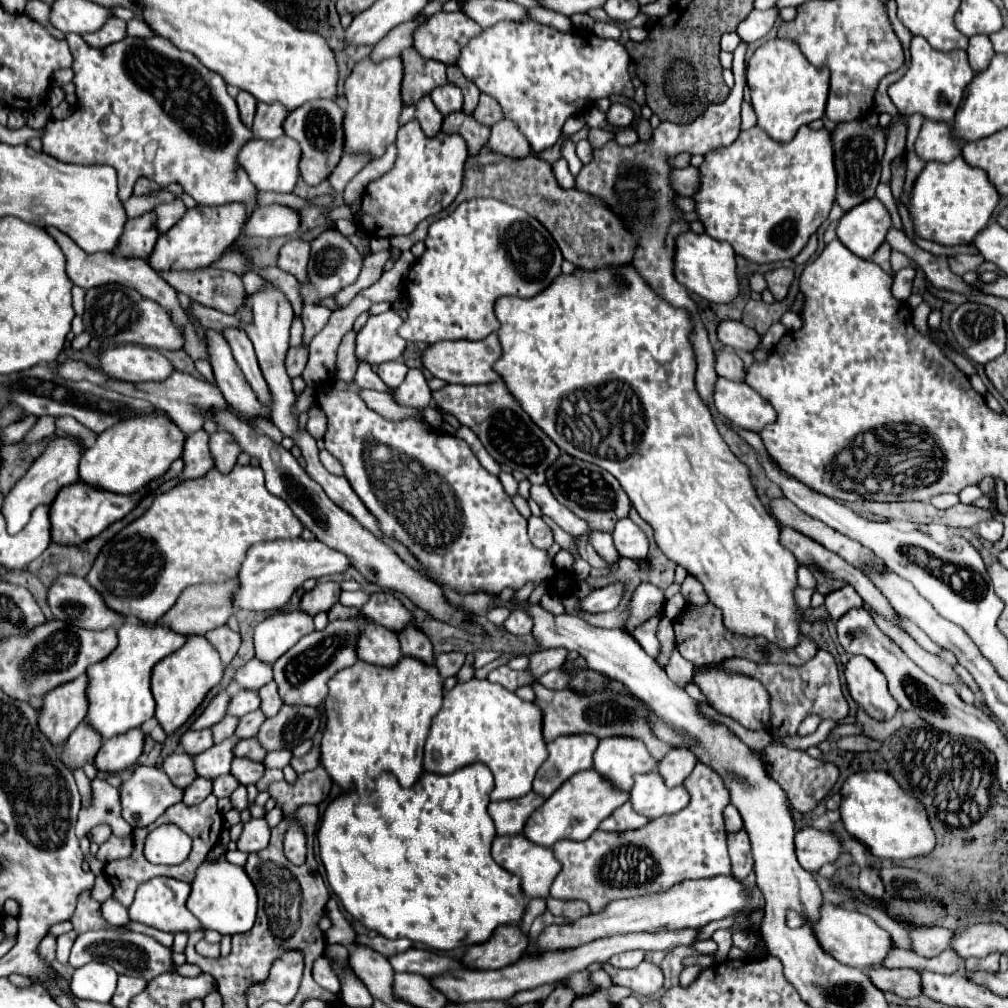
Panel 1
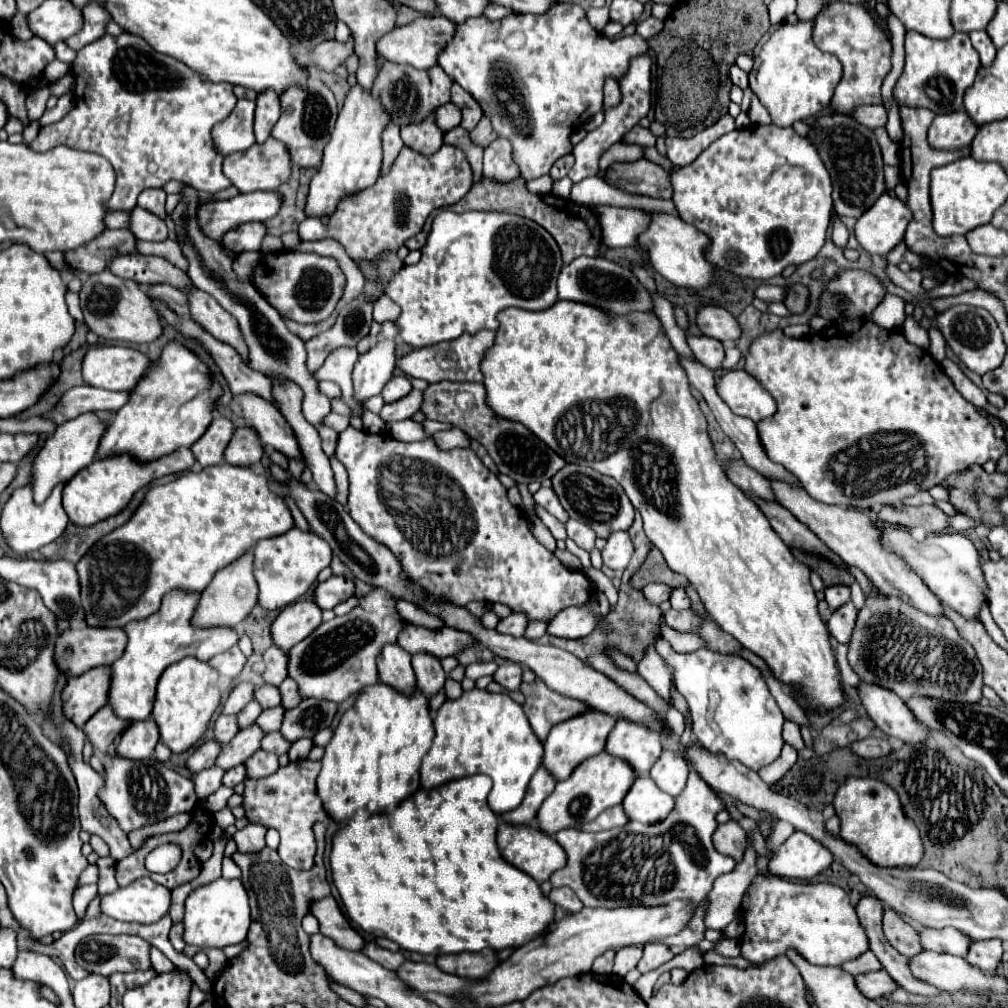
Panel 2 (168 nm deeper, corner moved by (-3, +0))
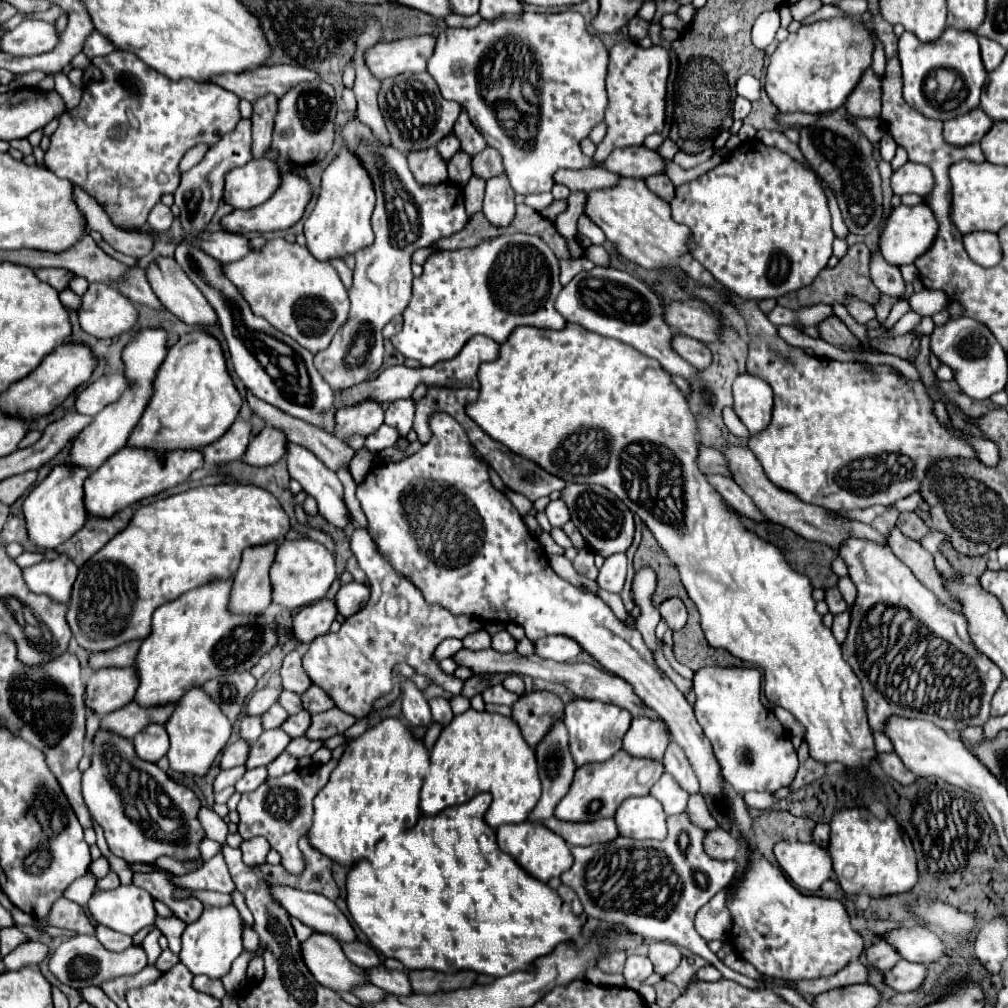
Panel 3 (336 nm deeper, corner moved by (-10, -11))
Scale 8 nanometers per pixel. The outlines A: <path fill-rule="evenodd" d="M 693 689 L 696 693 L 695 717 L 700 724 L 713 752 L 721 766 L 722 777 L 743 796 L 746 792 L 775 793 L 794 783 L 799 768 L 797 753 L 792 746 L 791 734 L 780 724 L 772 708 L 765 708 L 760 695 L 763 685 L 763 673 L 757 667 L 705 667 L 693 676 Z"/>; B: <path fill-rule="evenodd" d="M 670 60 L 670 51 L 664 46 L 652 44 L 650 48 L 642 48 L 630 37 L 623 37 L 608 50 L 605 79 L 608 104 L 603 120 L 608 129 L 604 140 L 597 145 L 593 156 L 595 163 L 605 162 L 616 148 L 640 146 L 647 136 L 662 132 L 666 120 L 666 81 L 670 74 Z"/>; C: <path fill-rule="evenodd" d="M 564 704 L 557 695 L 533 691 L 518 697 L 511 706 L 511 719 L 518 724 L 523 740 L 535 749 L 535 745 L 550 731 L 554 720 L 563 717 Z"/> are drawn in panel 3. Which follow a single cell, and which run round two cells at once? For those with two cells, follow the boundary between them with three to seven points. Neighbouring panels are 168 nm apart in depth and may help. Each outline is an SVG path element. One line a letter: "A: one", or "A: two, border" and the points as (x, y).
A: one
B: one
C: one

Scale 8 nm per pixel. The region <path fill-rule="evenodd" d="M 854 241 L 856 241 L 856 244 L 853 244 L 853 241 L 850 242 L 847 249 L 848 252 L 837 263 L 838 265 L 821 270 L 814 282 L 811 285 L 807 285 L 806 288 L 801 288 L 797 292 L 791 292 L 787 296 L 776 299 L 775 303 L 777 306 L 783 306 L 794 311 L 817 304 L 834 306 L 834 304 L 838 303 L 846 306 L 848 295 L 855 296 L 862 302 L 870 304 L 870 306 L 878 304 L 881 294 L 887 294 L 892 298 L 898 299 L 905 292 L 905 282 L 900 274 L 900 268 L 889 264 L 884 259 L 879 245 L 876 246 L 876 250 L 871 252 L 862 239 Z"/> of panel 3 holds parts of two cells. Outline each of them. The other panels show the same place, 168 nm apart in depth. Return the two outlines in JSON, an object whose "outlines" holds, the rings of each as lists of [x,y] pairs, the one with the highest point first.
{"outlines":[[[[856,239],[854,241],[856,241],[856,244],[853,244],[853,241],[850,242],[847,249],[848,252],[837,263],[838,265],[821,270],[814,282],[811,285],[807,285],[806,288],[801,288],[797,292],[791,292],[787,296],[776,299],[775,303],[777,306],[783,306],[794,311],[817,304],[834,306],[834,304],[838,303],[846,306],[848,295],[855,296],[862,300],[862,302],[870,304],[870,306],[876,306],[878,300],[880,300],[881,292],[879,292],[878,288],[870,280],[869,262],[871,259],[871,250],[862,239]]],[[[879,245],[876,246],[876,250],[871,252],[869,273],[870,280],[872,280],[874,286],[878,288],[881,294],[887,294],[892,298],[898,299],[905,292],[905,282],[900,274],[900,268],[889,264],[884,259]]]]}

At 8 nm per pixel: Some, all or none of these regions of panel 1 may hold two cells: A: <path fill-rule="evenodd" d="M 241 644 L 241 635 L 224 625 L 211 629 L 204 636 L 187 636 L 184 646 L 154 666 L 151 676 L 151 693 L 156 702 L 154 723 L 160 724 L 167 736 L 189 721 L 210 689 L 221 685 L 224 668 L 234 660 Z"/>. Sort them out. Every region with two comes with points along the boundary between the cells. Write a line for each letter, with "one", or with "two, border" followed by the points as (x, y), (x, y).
A: two, border (204, 636), (216, 651), (224, 666)

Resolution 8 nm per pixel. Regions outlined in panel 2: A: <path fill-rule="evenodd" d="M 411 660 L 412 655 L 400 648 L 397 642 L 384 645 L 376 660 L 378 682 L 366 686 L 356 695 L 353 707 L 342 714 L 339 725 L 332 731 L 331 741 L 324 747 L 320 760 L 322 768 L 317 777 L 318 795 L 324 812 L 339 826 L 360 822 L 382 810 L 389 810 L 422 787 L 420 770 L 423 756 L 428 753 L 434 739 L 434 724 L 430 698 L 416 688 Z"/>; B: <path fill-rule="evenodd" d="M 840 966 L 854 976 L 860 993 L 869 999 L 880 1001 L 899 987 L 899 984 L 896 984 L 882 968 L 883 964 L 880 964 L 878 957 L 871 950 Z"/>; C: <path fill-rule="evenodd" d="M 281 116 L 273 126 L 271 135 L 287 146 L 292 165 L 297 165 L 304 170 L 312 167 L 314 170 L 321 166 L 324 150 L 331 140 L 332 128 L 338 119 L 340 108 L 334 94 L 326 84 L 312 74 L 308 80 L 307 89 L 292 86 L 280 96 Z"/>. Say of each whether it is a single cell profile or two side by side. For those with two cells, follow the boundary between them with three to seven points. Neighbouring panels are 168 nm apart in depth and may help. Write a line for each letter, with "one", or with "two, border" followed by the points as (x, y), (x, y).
A: two, border (378, 680), (404, 693), (409, 693), (415, 688)
B: two, border (882, 968), (862, 972), (854, 976)
C: one

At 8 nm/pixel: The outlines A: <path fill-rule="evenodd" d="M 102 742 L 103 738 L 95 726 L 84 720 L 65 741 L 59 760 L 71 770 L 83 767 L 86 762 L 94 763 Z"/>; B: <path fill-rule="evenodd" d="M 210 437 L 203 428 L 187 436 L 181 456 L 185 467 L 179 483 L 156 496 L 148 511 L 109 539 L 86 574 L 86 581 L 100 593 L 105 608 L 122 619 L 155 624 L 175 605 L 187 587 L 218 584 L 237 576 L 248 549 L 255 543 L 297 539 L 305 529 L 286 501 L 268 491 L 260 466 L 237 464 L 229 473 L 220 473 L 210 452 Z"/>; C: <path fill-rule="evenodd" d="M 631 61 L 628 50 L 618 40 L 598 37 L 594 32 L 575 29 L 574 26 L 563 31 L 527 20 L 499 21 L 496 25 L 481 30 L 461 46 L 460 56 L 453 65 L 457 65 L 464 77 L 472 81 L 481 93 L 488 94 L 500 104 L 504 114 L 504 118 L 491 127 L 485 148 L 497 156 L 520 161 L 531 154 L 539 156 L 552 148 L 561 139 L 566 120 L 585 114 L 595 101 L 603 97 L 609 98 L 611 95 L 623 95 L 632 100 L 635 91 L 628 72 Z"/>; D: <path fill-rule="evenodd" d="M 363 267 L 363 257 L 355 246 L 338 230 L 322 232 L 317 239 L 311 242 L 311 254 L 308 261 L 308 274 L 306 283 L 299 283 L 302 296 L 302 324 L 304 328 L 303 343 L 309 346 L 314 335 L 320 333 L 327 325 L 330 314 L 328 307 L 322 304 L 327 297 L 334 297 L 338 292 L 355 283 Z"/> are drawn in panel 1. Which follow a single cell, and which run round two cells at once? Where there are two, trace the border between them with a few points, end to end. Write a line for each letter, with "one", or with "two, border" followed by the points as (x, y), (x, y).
A: one
B: two, border (215, 466), (212, 466), (204, 474), (196, 478), (179, 479)
C: two, border (504, 118), (510, 120), (515, 125), (527, 141), (531, 153)
D: one

